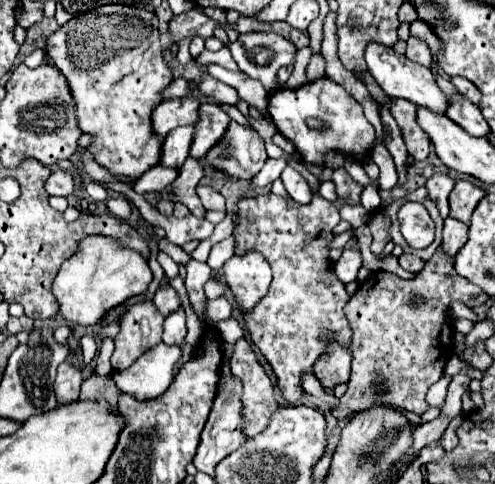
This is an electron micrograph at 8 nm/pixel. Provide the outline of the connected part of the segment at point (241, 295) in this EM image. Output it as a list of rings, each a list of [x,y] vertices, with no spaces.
[[[256,250],[232,256],[224,264],[222,274],[226,278],[226,284],[234,292],[240,310],[250,310],[252,306],[256,306],[256,302],[264,296],[264,292],[268,292],[268,286],[272,282],[272,270],[266,258]]]

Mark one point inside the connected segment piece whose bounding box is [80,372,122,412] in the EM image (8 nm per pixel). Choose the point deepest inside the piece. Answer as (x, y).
(95, 387)

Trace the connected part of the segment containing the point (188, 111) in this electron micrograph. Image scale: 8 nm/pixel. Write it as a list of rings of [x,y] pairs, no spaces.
[[[174,98],[164,100],[152,112],[152,130],[156,136],[166,136],[178,126],[192,124],[196,120],[196,110],[200,102],[194,98]]]

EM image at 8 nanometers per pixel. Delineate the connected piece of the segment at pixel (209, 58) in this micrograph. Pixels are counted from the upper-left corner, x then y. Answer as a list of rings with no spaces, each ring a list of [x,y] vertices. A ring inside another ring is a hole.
[[[224,46],[222,50],[218,52],[208,52],[204,50],[198,58],[196,58],[196,64],[198,66],[206,66],[206,64],[220,64],[222,68],[228,68],[230,72],[240,72],[240,68],[234,64],[234,58],[230,54],[230,50]]]

